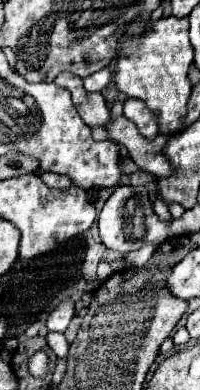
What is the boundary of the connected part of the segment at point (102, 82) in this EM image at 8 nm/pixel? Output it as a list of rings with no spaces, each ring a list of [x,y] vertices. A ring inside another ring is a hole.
[[[104,67],[104,71],[98,71],[98,73],[94,73],[94,75],[90,75],[90,77],[84,79],[84,89],[86,89],[88,93],[92,93],[92,91],[102,91],[102,89],[108,85],[110,79],[112,79],[110,67]]]

